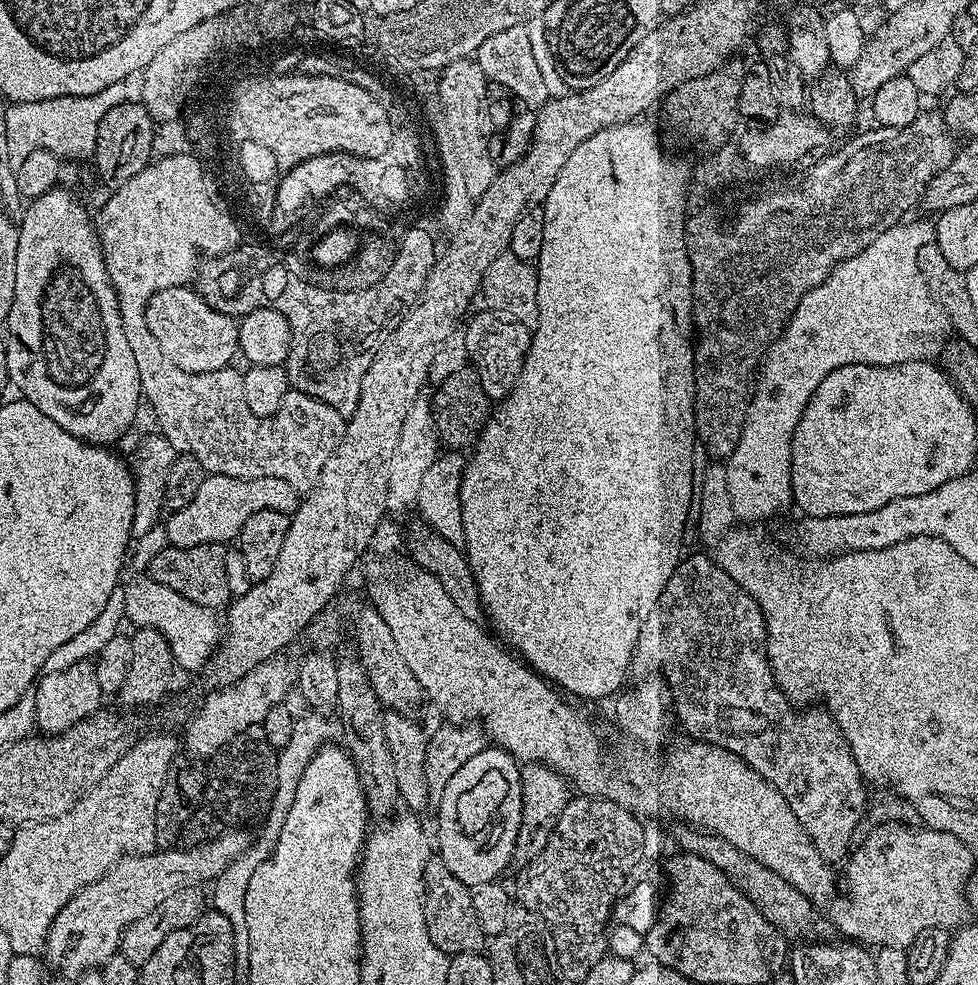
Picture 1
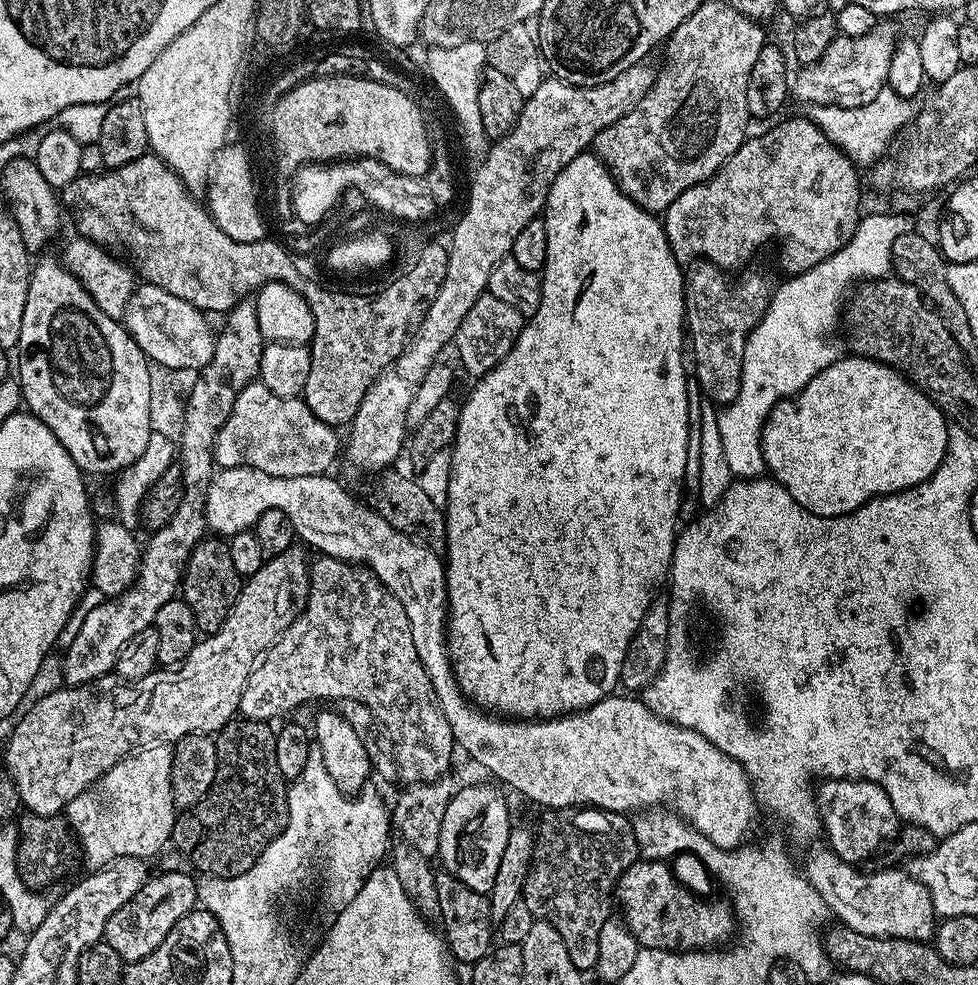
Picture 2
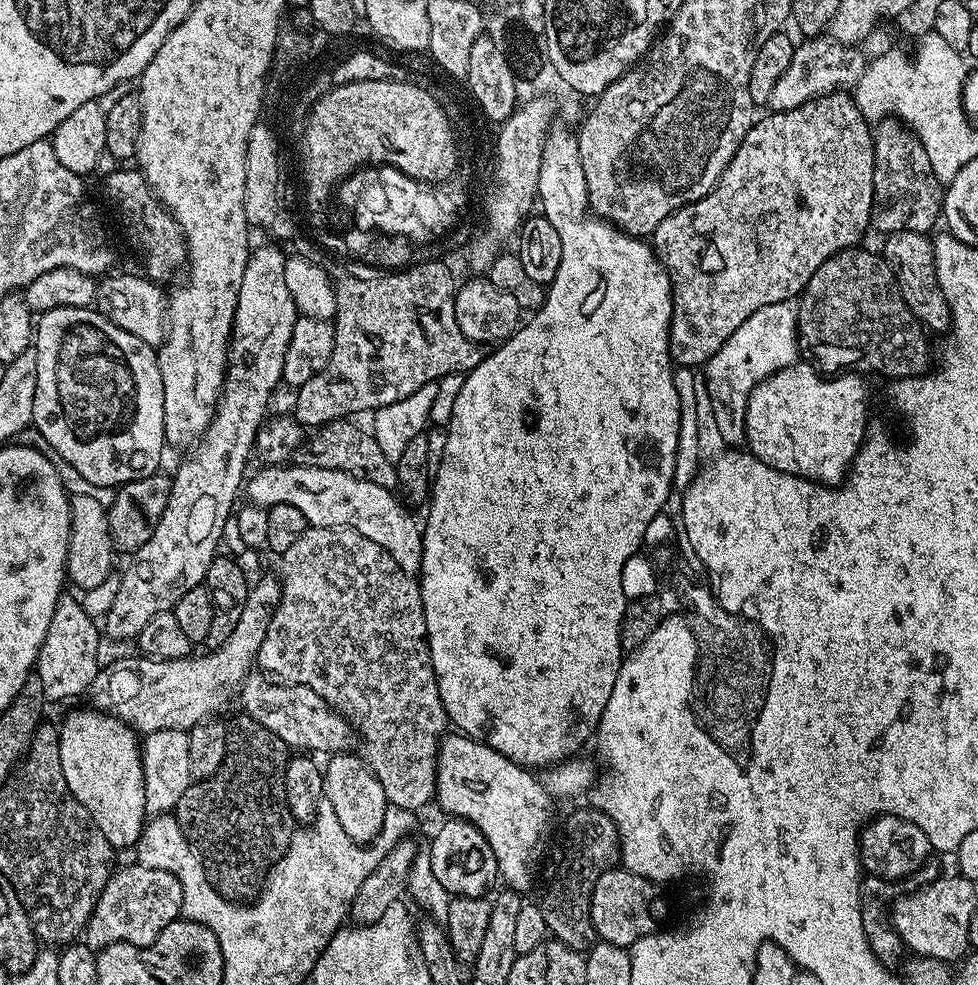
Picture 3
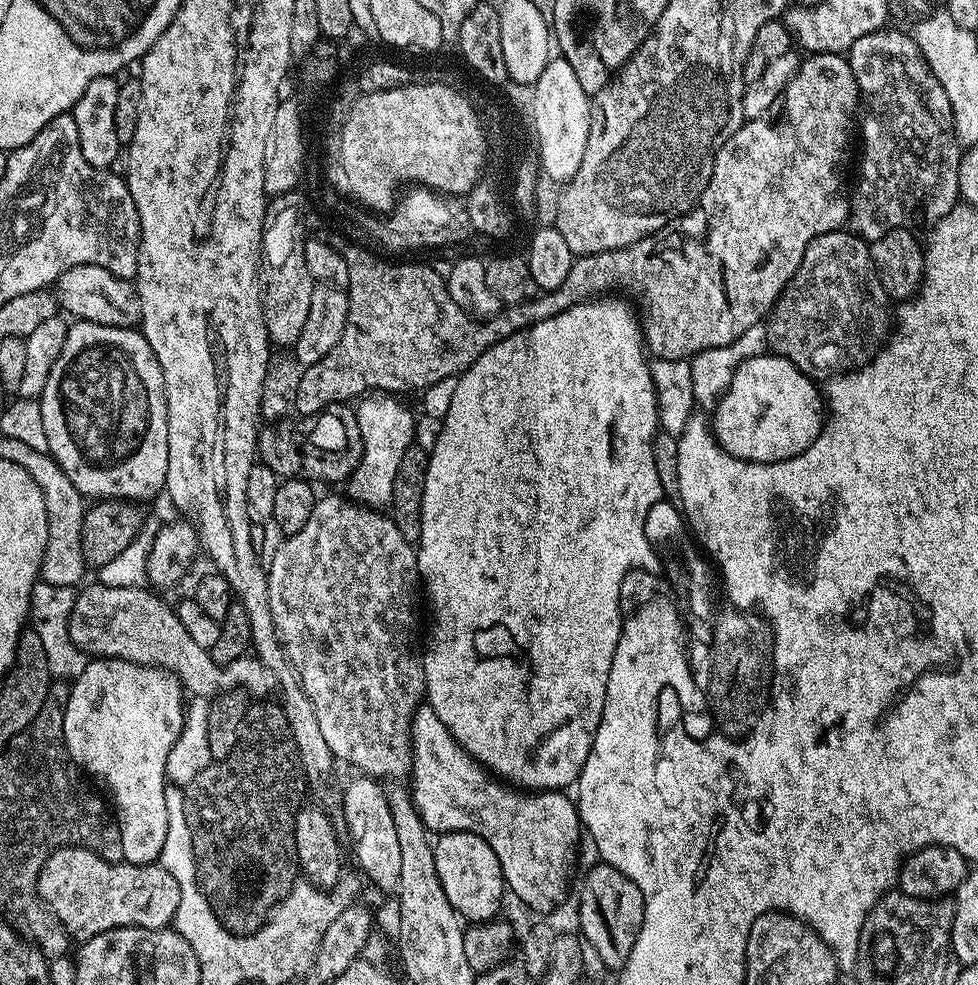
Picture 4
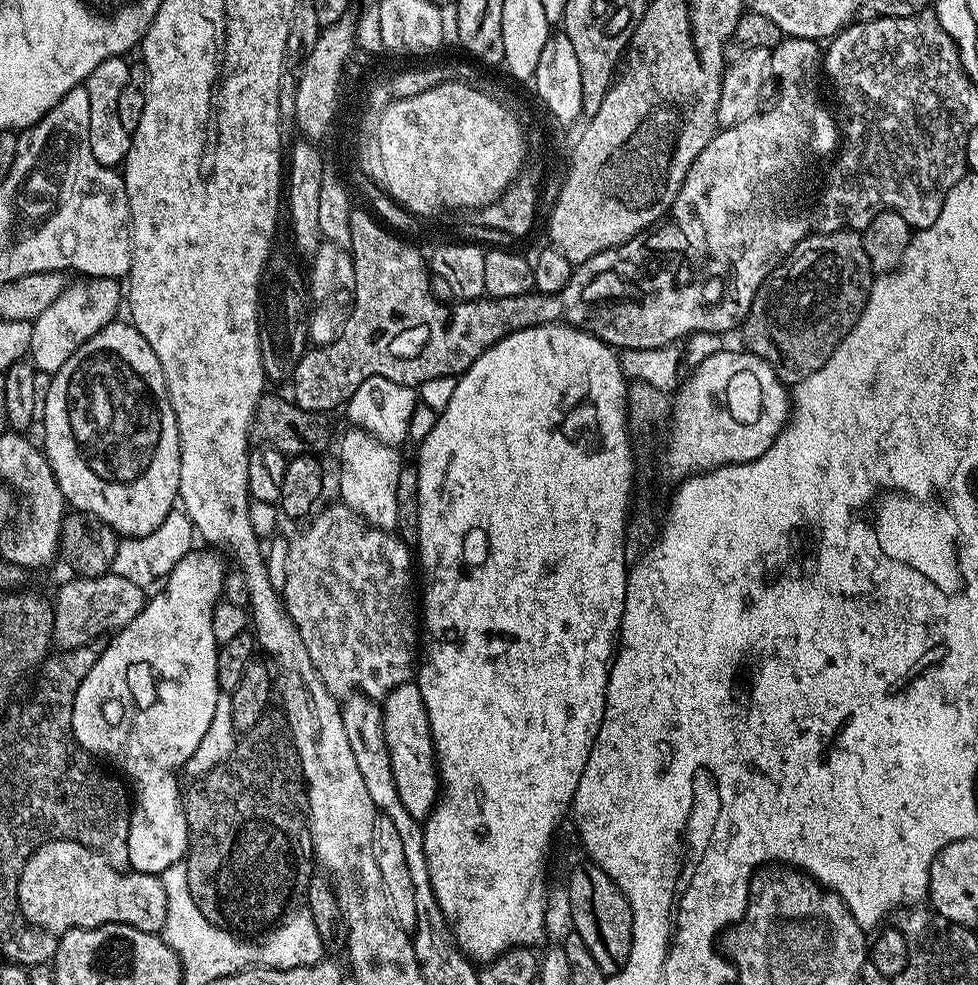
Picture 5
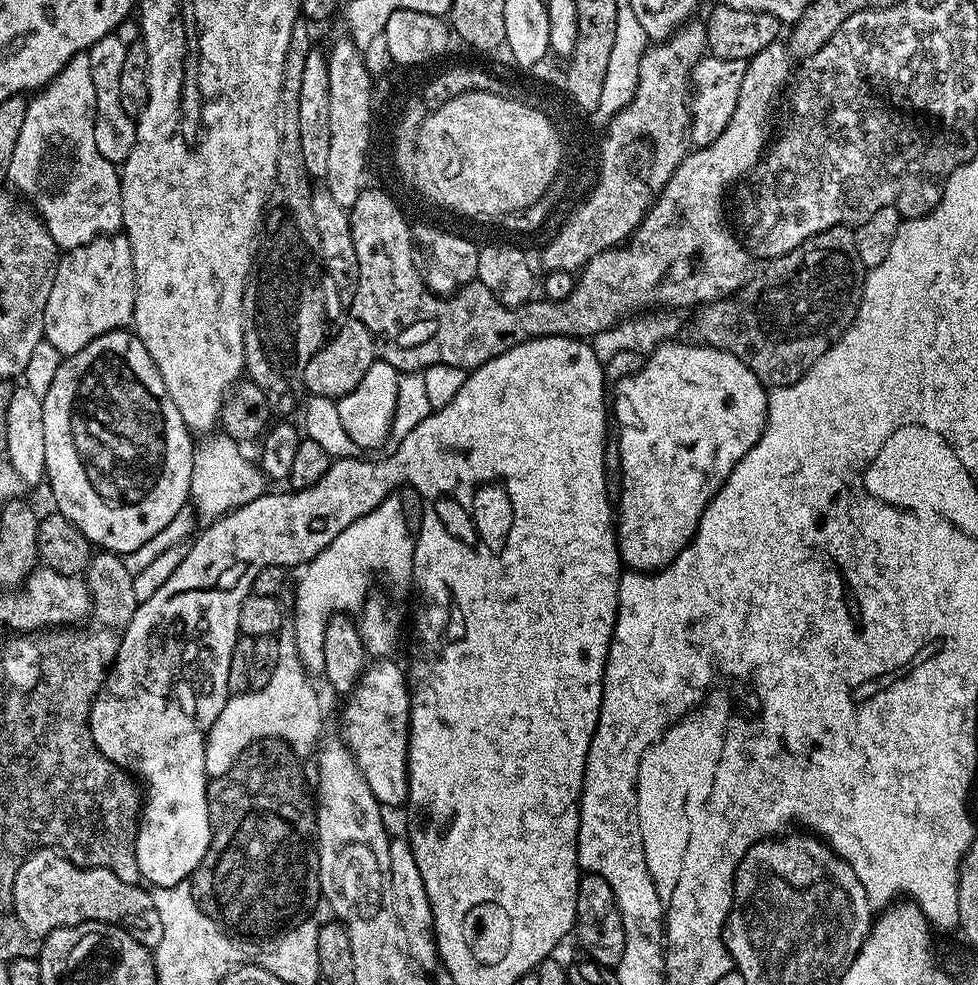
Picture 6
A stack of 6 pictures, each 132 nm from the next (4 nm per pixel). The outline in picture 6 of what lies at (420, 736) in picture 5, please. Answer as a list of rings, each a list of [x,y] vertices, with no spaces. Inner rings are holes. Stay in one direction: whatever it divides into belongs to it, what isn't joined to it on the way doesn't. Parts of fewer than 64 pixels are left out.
[[[380,658],[375,662],[369,663],[365,667],[360,679],[356,681],[355,686],[352,687],[351,692],[347,693],[344,704],[344,733],[342,739],[345,745],[352,752],[354,762],[358,766],[358,770],[362,774],[362,778],[366,778],[366,786],[370,786],[370,794],[374,794],[374,798],[385,809],[396,808],[407,805],[408,803],[408,727],[410,726],[410,694],[408,693],[408,678],[403,667],[400,668],[395,664],[395,659]]]

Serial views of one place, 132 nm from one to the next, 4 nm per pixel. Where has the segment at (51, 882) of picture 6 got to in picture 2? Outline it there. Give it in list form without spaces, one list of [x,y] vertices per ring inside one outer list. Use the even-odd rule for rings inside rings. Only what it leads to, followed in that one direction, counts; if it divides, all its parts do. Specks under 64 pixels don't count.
[[[164,872],[161,876],[153,875],[142,886],[142,890],[138,890],[138,894],[134,894],[134,898],[130,898],[126,906],[122,906],[122,910],[116,910],[110,916],[104,931],[106,943],[114,946],[114,950],[118,950],[118,954],[126,962],[141,960],[146,958],[146,954],[158,950],[166,934],[170,934],[176,923],[197,907],[198,880],[195,875],[192,876],[187,876],[184,872]]]

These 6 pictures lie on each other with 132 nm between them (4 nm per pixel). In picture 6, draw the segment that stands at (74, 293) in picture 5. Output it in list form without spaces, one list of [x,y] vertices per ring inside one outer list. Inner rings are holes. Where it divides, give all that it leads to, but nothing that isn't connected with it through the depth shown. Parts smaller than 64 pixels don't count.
[[[98,236],[88,244],[67,249],[61,255],[54,274],[54,286],[50,286],[50,298],[44,311],[44,339],[50,342],[50,346],[54,346],[54,350],[60,352],[61,357],[78,354],[78,350],[94,342],[94,338],[107,332],[127,329],[132,323],[135,301],[136,271],[127,236]]]

